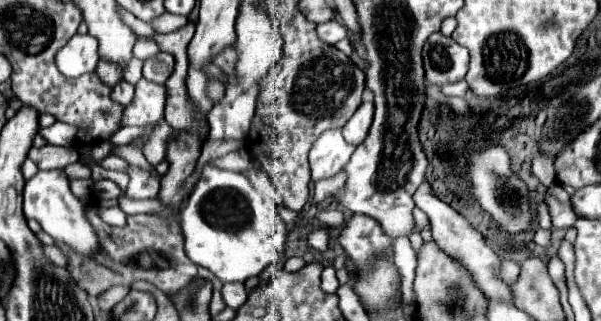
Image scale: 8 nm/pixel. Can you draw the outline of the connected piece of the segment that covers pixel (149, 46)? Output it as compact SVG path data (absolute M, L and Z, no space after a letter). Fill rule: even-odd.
M138 41L134 45L134 57L138 59L148 59L148 57L154 57L158 53L158 45L154 41Z

